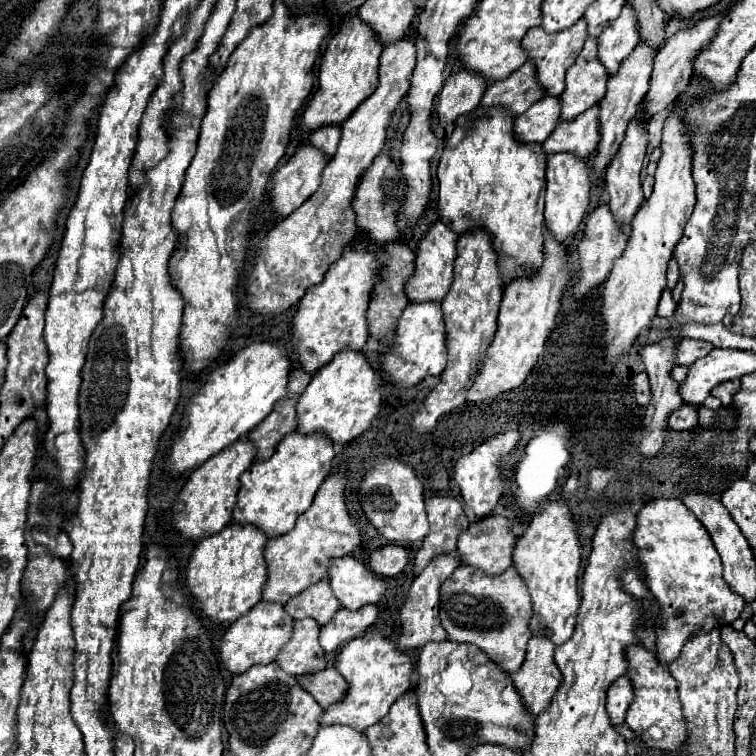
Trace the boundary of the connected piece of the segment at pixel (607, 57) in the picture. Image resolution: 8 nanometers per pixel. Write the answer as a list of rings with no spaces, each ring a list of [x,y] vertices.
[[[624,6],[620,16],[608,24],[608,28],[598,38],[598,60],[604,64],[608,76],[618,72],[620,64],[636,48],[638,38],[640,34],[636,28],[636,16],[632,8]]]

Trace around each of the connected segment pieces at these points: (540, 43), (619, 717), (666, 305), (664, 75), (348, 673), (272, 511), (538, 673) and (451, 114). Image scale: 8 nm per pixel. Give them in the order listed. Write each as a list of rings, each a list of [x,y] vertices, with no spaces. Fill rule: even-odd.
[[[578,20],[574,26],[570,26],[568,30],[556,32],[556,34],[546,34],[540,26],[538,28],[530,28],[522,40],[522,48],[528,54],[528,60],[534,62],[536,66],[536,78],[538,84],[544,88],[544,92],[548,96],[560,96],[562,88],[564,88],[564,74],[568,70],[568,66],[576,60],[576,56],[580,54],[580,48],[584,46],[584,40],[588,38],[586,32],[586,24],[584,20]]]
[[[620,676],[606,692],[606,712],[610,716],[610,722],[616,724],[624,724],[624,716],[628,710],[628,704],[632,702],[632,684],[628,680],[628,676]]]
[[[666,290],[666,292],[662,292],[660,304],[658,304],[658,316],[662,316],[662,318],[672,318],[674,312],[676,312],[676,302],[672,300],[670,290]]]
[[[726,12],[718,14],[718,16],[712,16],[712,18],[704,18],[696,24],[692,24],[690,28],[686,30],[680,30],[676,36],[672,36],[664,48],[658,52],[658,56],[654,58],[654,68],[652,68],[652,78],[650,78],[650,88],[644,96],[644,120],[648,122],[654,114],[662,112],[664,108],[670,108],[674,104],[674,100],[682,94],[682,90],[686,88],[688,80],[690,80],[690,74],[692,74],[692,60],[700,54],[700,50],[716,36],[716,30],[718,30],[718,24],[720,20],[724,18]]]
[[[366,632],[360,638],[350,640],[336,656],[334,668],[348,682],[348,690],[342,700],[332,704],[320,716],[320,726],[342,724],[350,726],[356,732],[364,732],[368,726],[380,722],[390,706],[410,690],[412,684],[412,660],[396,648],[394,642],[382,638],[378,632]]]
[[[288,434],[272,454],[270,460],[252,464],[240,476],[238,502],[232,512],[232,522],[252,524],[260,528],[266,536],[276,538],[290,532],[296,524],[296,518],[312,504],[314,494],[318,492],[324,478],[332,468],[332,442],[324,436],[300,436]]]
[[[532,636],[526,648],[524,664],[510,674],[516,692],[532,716],[544,712],[560,686],[562,674],[554,664],[554,644],[544,636]]]
[[[458,70],[450,74],[446,80],[438,104],[436,104],[436,116],[438,120],[450,124],[456,122],[460,116],[472,112],[486,90],[486,80],[478,78],[478,74],[472,74],[468,70]]]

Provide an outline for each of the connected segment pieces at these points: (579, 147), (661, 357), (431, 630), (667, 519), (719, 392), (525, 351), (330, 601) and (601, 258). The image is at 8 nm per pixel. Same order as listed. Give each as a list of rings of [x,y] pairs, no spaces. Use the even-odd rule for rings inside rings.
[[[588,108],[582,112],[576,120],[568,124],[558,124],[552,136],[542,144],[544,152],[558,154],[558,152],[570,152],[578,158],[586,158],[596,150],[596,144],[600,140],[600,126],[596,120],[596,108]]]
[[[668,338],[668,340],[662,340],[660,344],[642,346],[642,350],[640,350],[642,362],[646,366],[646,374],[650,376],[650,388],[652,388],[652,400],[646,406],[646,412],[644,412],[644,432],[642,432],[642,440],[640,440],[640,446],[638,446],[640,454],[646,456],[646,458],[652,458],[652,456],[656,456],[660,452],[660,448],[664,444],[666,430],[668,430],[668,416],[682,406],[682,400],[676,394],[678,382],[674,382],[670,378],[670,370],[676,364],[674,362],[674,358],[676,358],[676,342],[678,340]]]
[[[456,554],[440,556],[440,558],[432,560],[432,564],[428,564],[420,576],[416,576],[416,580],[412,582],[412,588],[408,592],[408,598],[406,598],[404,606],[400,608],[400,622],[402,622],[402,634],[400,634],[400,640],[398,640],[400,650],[414,650],[414,648],[422,648],[426,642],[448,640],[448,634],[440,626],[440,618],[438,618],[438,590],[440,590],[440,584],[458,566],[460,566],[460,560],[458,560]]]
[[[656,498],[648,500],[636,514],[634,544],[638,548],[640,566],[646,572],[648,588],[658,598],[662,606],[662,626],[658,628],[658,656],[662,664],[670,664],[678,654],[684,642],[698,630],[712,630],[718,622],[734,622],[744,610],[744,598],[736,596],[722,578],[722,560],[710,540],[708,530],[702,522],[684,506],[680,498]]]
[[[736,378],[736,380],[728,380],[724,384],[718,384],[716,388],[712,388],[710,394],[720,398],[722,404],[728,404],[728,400],[732,400],[732,396],[738,392],[738,388],[740,388],[740,380]]]
[[[544,230],[546,256],[542,270],[538,274],[532,274],[530,278],[512,280],[512,284],[506,286],[498,314],[496,334],[482,356],[480,374],[476,374],[474,384],[466,392],[466,404],[482,402],[486,398],[496,398],[506,390],[518,388],[534,368],[538,356],[542,354],[544,344],[554,328],[556,314],[560,312],[562,290],[566,288],[570,276],[570,270],[566,266],[566,248],[554,242],[550,236],[552,234]]]
[[[320,580],[318,584],[306,588],[304,592],[296,594],[286,606],[284,610],[294,618],[294,620],[302,620],[302,618],[314,618],[320,626],[324,626],[334,612],[340,608],[340,602],[336,600],[336,596],[332,594],[332,590],[328,588],[328,580]]]
[[[598,206],[586,222],[586,230],[584,230],[584,238],[578,244],[578,280],[572,286],[572,296],[574,298],[586,298],[590,296],[590,292],[598,286],[604,284],[604,280],[608,278],[610,270],[612,270],[612,262],[622,256],[624,248],[626,248],[628,236],[620,230],[620,226],[616,224],[612,212],[608,206]]]

